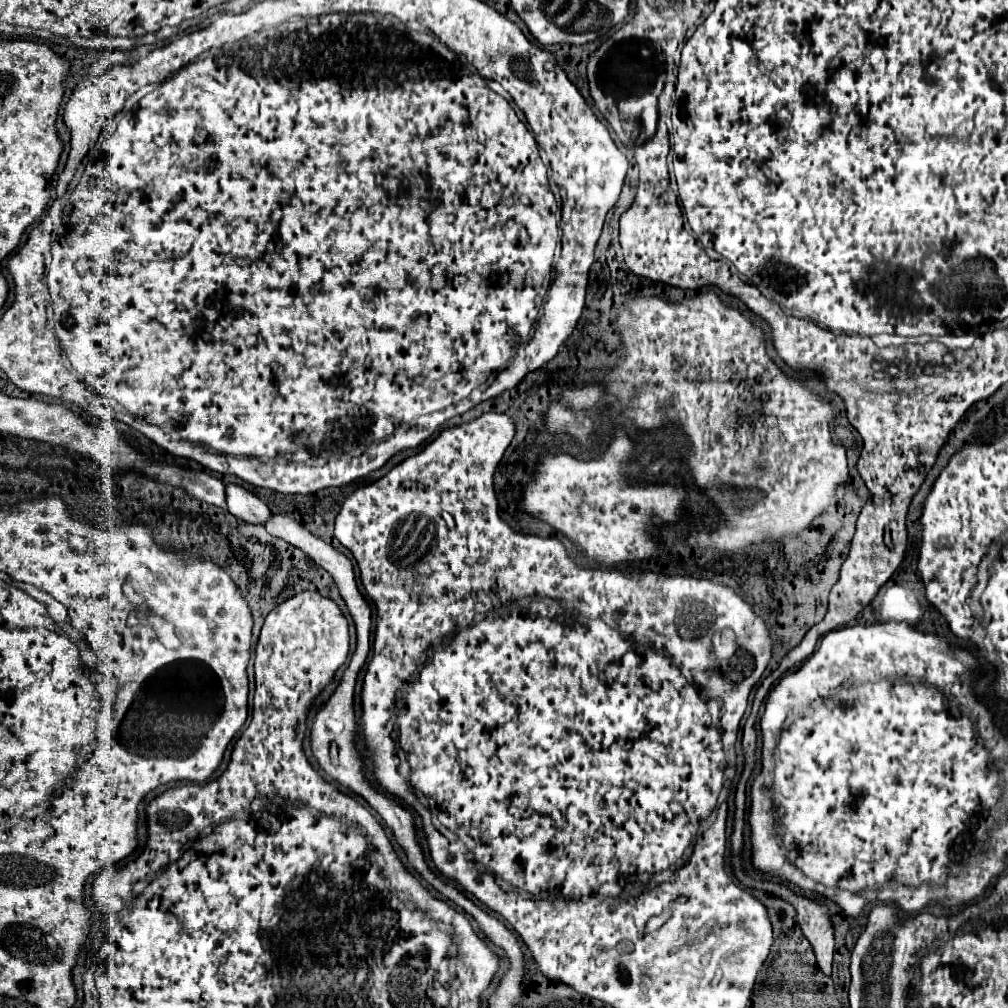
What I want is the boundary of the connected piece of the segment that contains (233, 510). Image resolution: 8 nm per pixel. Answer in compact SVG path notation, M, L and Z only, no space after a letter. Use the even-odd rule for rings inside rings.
M226 484L226 508L232 516L250 524L266 524L272 514L258 496L238 484Z

